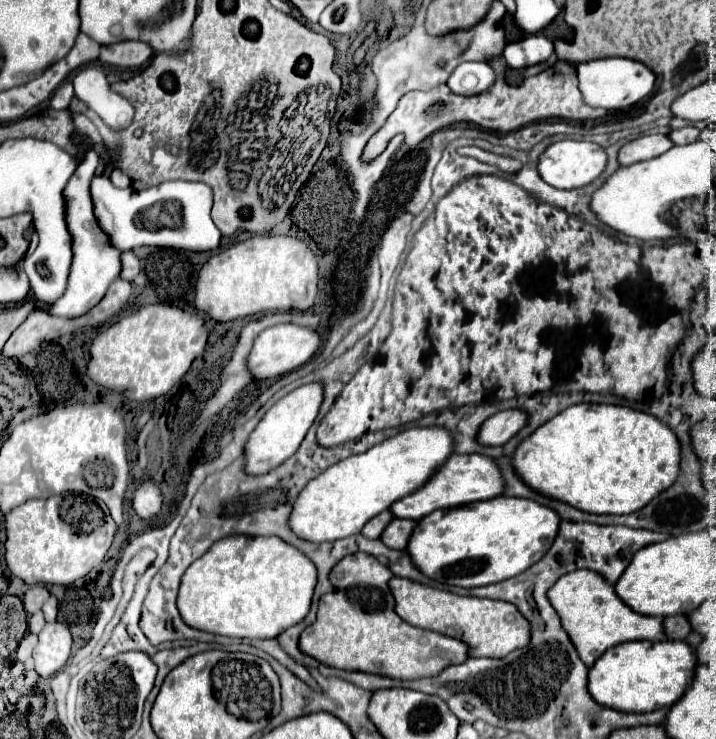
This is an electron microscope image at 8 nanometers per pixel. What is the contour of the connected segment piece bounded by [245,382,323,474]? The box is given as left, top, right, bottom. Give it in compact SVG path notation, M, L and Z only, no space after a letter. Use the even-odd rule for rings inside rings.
M311 382L295 388L293 392L283 396L277 404L273 404L245 444L245 458L247 458L245 470L249 474L265 474L267 470L273 470L275 466L283 464L285 458L293 456L299 444L303 442L307 430L315 422L321 402L323 402L323 382Z

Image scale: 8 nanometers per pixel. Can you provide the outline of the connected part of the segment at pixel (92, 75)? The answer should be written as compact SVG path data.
M99 68L79 70L73 78L73 90L111 130L123 130L133 122L135 110L131 102L109 86L107 76Z

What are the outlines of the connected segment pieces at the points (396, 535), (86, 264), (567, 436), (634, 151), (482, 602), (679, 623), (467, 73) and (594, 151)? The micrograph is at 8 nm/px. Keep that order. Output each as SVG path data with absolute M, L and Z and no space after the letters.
M395 518L395 520L389 522L389 526L385 528L385 534L381 534L381 540L383 540L383 544L385 544L387 548L405 550L413 528L415 528L415 522L413 522L413 520L399 520L399 518Z
M89 148L81 164L71 178L69 186L65 188L65 202L67 202L67 224L69 232L73 236L73 264L71 264L71 274L69 274L69 284L67 290L57 302L47 306L49 316L61 316L61 318L77 318L87 314L107 292L107 286L119 278L121 272L121 252L109 244L109 238L105 232L97 226L97 220L93 216L93 204L89 198L89 182L99 166L99 152L95 148Z
M575 404L539 426L513 452L511 466L523 482L549 498L559 498L577 510L591 514L631 514L641 510L657 494L667 490L679 474L681 448L675 434L655 416L625 406Z
M647 134L647 136L639 136L631 142L627 142L625 146L621 146L617 158L621 166L629 166L641 160L649 160L655 158L663 152L667 152L673 146L673 142L663 136L663 134Z
M391 578L389 590L395 598L395 612L411 626L427 628L451 638L457 638L469 646L471 658L503 658L515 648L529 644L529 622L519 614L515 606L501 600L457 596L447 590L421 586L413 580Z
M673 616L673 618L663 620L663 634L667 640L685 640L685 636L691 632L685 628L687 628L685 616Z
M465 62L455 68L451 74L447 86L461 94L461 96L473 96L481 92L481 62Z
M559 140L545 148L545 152L539 156L537 172L541 174L541 180L547 182L553 188L571 190L581 188L585 184L591 184L603 170L605 170L607 156L601 146L585 140Z

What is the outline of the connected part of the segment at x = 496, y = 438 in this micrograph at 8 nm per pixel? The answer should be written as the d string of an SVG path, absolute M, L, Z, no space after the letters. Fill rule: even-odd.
M505 410L497 412L481 426L481 434L477 434L477 442L483 446L501 446L511 436L515 436L527 424L527 414L521 410Z

